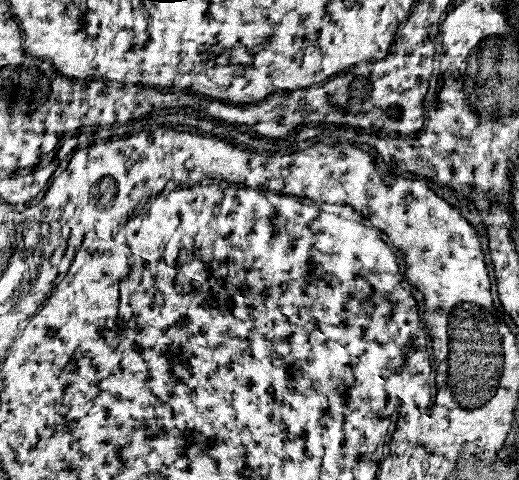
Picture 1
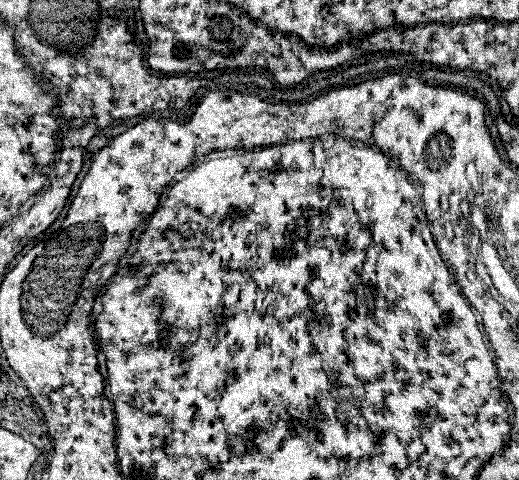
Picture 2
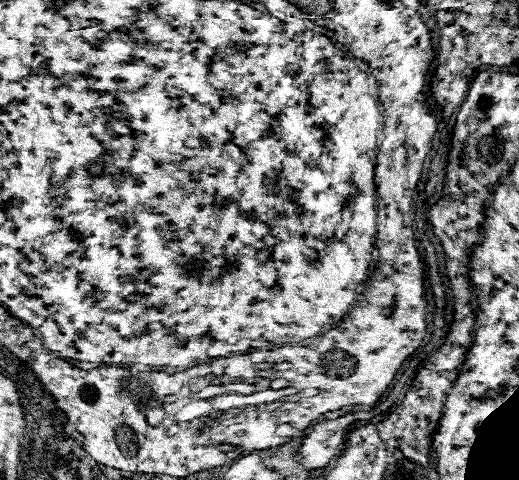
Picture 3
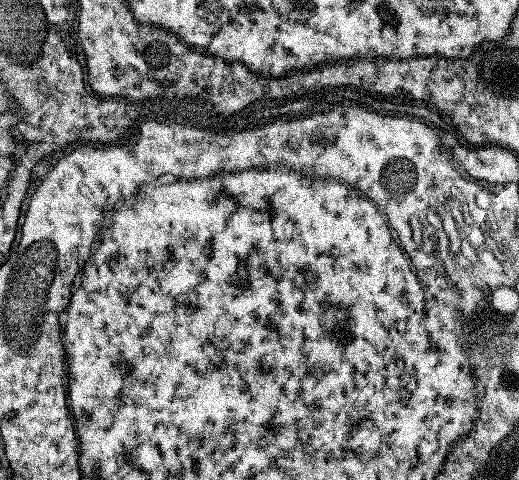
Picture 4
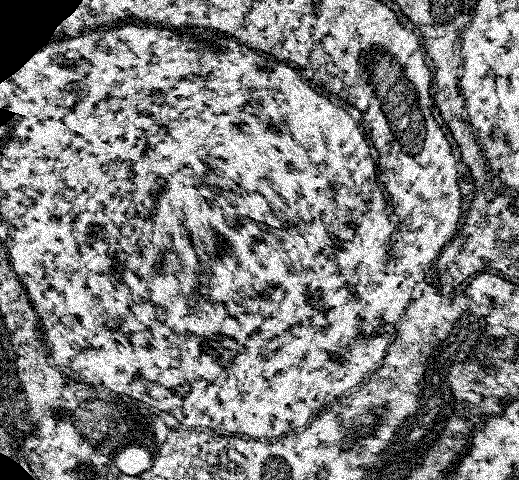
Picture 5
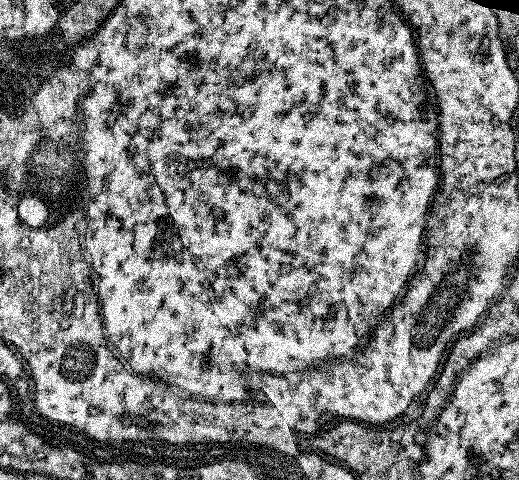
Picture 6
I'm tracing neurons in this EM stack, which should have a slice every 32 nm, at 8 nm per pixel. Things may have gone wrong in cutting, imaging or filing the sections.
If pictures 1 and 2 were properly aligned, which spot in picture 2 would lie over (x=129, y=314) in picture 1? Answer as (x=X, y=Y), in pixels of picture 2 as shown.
(x=363, y=275)

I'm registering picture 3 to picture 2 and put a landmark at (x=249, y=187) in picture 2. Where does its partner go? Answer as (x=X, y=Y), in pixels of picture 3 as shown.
(x=345, y=153)

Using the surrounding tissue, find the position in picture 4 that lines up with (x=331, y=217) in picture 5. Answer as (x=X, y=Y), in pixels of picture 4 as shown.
(x=151, y=282)

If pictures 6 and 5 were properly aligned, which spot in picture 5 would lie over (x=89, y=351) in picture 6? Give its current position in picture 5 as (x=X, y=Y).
(x=271, y=460)

